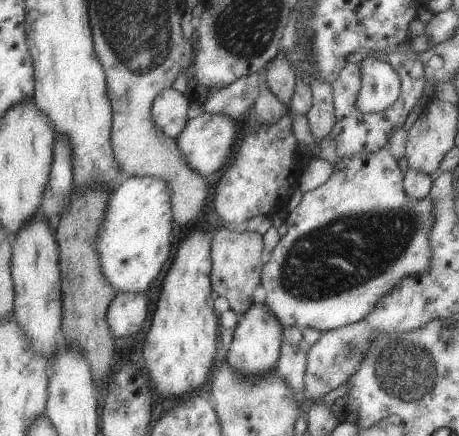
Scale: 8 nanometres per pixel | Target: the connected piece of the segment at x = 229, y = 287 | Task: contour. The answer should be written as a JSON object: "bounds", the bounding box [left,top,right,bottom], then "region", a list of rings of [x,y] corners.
{"bounds":[210,227,263,315],"region":[[[222,227],[217,228],[211,234],[210,256],[211,272],[210,282],[212,292],[215,296],[221,296],[227,300],[230,309],[237,315],[243,314],[252,304],[253,290],[260,283],[260,274],[263,262],[261,254],[263,252],[263,242],[261,234],[257,232],[235,232]]]}

